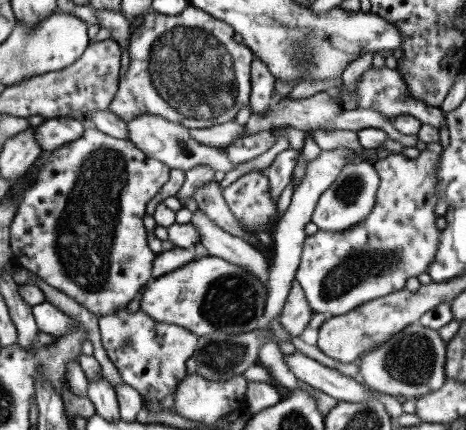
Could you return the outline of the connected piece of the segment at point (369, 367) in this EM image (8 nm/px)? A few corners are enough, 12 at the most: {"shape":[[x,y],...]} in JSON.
{"shape":[[409,323],[360,354],[358,379],[389,396],[443,386],[446,342]]}

